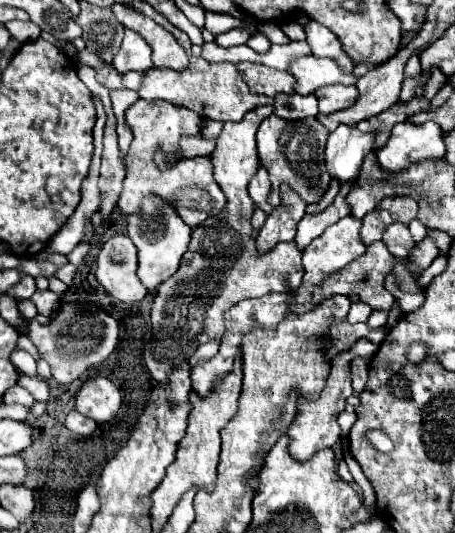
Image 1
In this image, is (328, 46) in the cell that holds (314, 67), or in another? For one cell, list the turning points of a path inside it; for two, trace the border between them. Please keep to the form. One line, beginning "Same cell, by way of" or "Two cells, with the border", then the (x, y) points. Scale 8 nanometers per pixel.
Two cells, with the border (311, 55), (318, 58), (329, 58), (338, 64), (344, 72), (353, 73)

